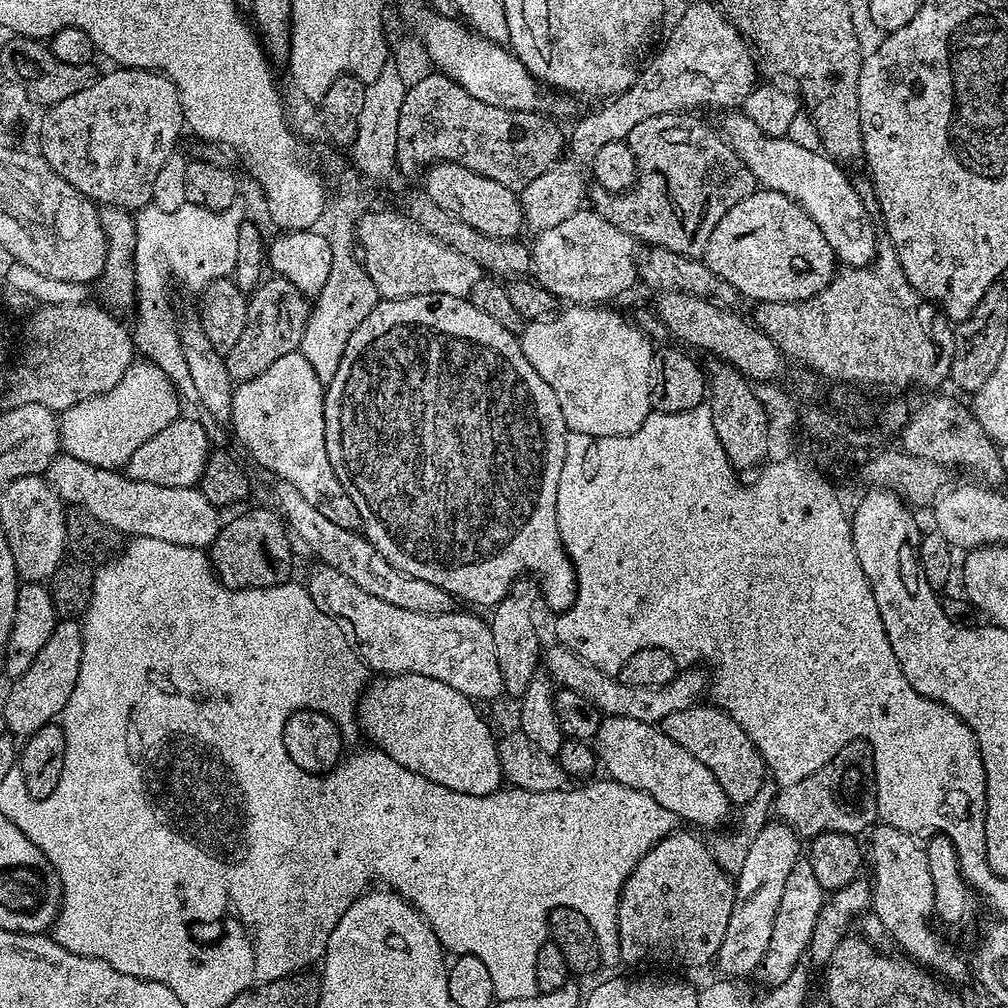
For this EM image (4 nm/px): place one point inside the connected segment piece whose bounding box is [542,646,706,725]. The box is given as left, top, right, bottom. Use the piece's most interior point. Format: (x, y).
(604, 690)

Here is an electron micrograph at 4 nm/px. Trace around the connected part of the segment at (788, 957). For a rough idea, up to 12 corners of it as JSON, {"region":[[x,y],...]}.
{"region":[[797,860],[762,973],[775,986],[805,959],[826,893]]}

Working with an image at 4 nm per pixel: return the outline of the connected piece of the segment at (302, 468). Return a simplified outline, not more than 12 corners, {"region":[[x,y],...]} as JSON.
{"region":[[297,350],[235,385],[230,429],[355,532],[326,454],[325,391]]}

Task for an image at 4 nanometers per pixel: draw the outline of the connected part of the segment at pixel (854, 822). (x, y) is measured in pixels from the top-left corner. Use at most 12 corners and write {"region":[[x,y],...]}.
{"region":[[847,744],[779,789],[774,816],[801,838],[878,820],[870,760]]}

